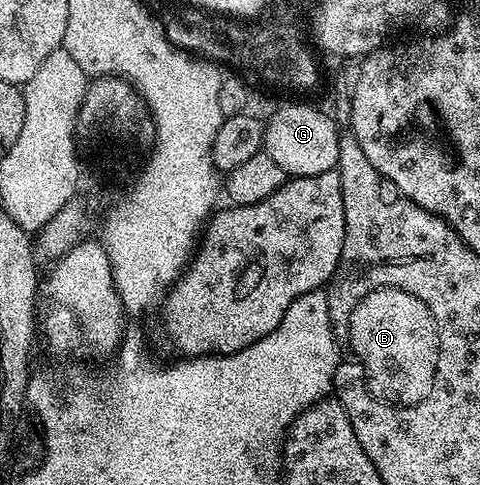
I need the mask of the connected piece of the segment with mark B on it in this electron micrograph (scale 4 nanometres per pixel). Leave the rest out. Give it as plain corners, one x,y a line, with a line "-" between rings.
376,287
369,294
362,295
350,309
349,328
347,331
347,342
350,342
352,350
355,352
359,364
364,368
366,386
371,392
373,398
379,399
381,402
388,402
389,405
410,406
418,403
427,396
427,392
433,386
434,373
437,371
438,362
438,334
437,326
434,318
431,316
430,309
427,308
425,302
419,300
418,297
411,296
410,293
403,292
401,289
393,287

